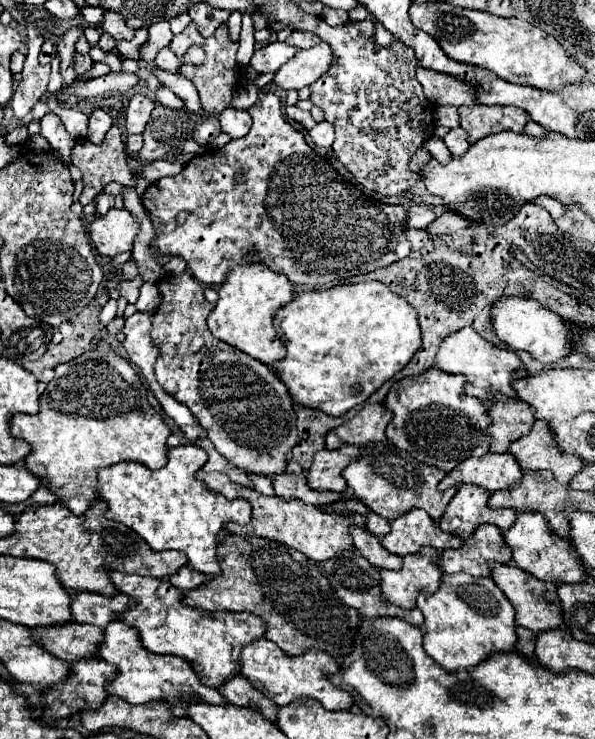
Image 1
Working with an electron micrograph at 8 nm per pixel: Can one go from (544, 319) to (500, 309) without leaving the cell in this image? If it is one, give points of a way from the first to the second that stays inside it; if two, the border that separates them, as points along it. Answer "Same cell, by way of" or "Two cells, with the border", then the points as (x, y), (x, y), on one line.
Same cell, by way of (522, 317)

